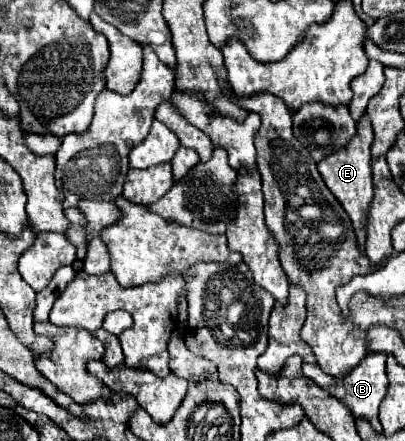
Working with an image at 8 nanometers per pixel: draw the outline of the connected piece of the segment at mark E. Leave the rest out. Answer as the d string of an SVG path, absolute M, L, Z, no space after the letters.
M363 115L357 121L357 133L355 137L339 151L327 155L323 161L317 163L317 169L325 181L325 185L331 189L331 193L339 199L339 203L343 205L343 209L349 213L355 233L357 233L357 241L359 247L363 251L365 247L365 223L367 223L367 213L369 213L369 205L371 205L371 197L373 197L373 181L371 181L371 145L373 145L373 129L371 129L371 121L367 115Z

